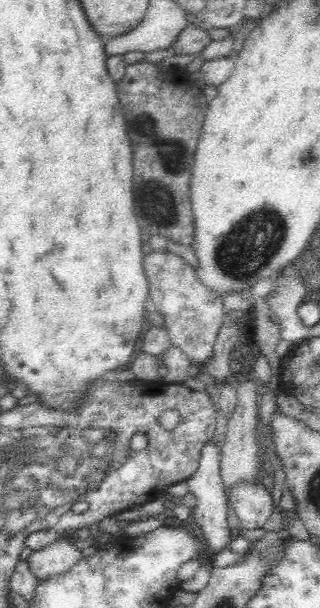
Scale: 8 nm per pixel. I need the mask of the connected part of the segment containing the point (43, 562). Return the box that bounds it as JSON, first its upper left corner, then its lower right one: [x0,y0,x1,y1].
[27,537,80,582]

